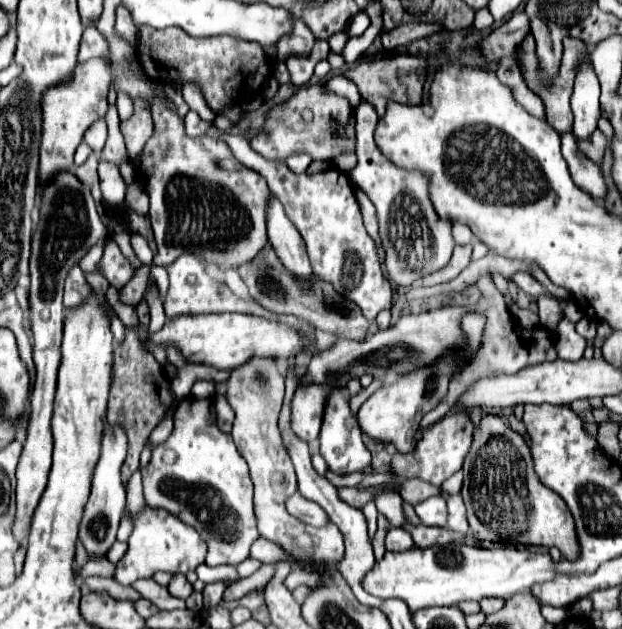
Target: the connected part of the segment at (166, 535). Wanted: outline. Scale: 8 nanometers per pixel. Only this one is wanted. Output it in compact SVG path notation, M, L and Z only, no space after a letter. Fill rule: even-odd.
M147 505L139 513L127 513L127 515L133 523L133 531L127 539L129 545L127 553L115 565L115 581L119 581L121 585L131 585L133 581L143 577L153 577L157 571L185 575L187 571L193 571L197 565L203 563L207 549L193 549L193 541L203 541L203 539L191 525L177 521L175 515L163 509L151 509Z

